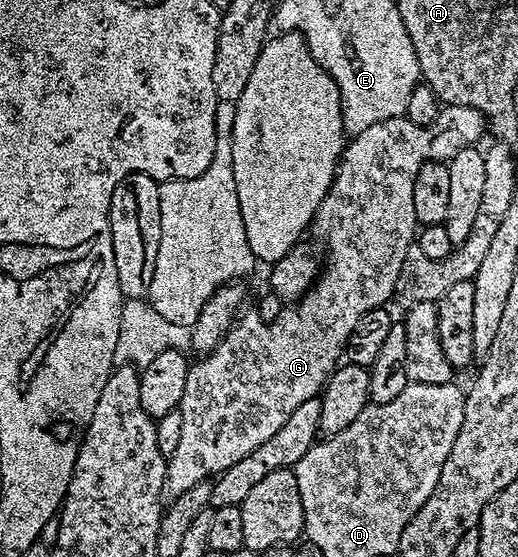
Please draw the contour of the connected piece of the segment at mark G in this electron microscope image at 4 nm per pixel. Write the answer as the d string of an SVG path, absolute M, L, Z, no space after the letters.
M450 104L441 107L438 118L433 124L418 126L403 115L398 118L390 118L386 122L378 122L374 126L362 130L362 134L351 137L345 143L344 152L340 156L340 165L336 168L336 176L332 180L332 185L326 194L326 198L322 198L322 206L318 206L316 217L314 217L310 225L311 235L316 235L324 243L324 252L328 255L325 260L323 257L322 267L319 269L316 279L312 281L312 287L291 306L285 307L280 316L274 318L274 322L269 324L255 310L245 311L233 324L231 330L220 339L218 346L203 358L200 358L197 364L195 361L189 367L186 374L186 390L182 390L182 398L178 409L180 433L176 436L176 445L173 446L172 452L170 448L170 455L167 457L168 469L164 479L165 497L177 496L184 493L185 490L190 490L190 486L194 486L198 482L212 480L219 476L227 468L234 466L234 462L239 462L241 458L246 458L246 454L250 454L250 450L258 450L258 446L262 446L262 442L267 442L269 438L274 438L274 434L278 434L278 429L285 424L286 418L290 418L290 414L294 414L294 410L298 410L298 406L302 406L302 402L319 397L329 376L336 371L341 363L344 348L348 345L348 339L350 338L350 330L354 330L354 325L358 322L358 318L362 318L362 314L366 314L369 310L385 307L389 303L387 300L391 301L393 299L398 274L402 270L402 262L406 262L406 250L410 250L410 246L418 235L418 225L414 214L414 178L418 174L418 170L430 160L439 160L441 162L452 160L458 150L479 145L481 143L479 140L483 136L486 136L486 121L481 112L474 110L470 106L454 106Z

